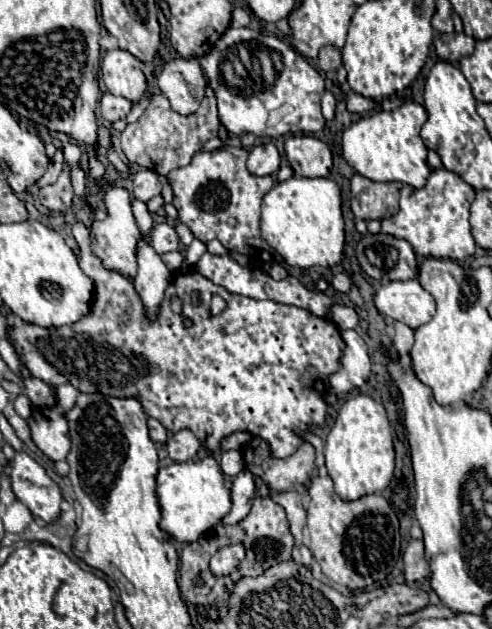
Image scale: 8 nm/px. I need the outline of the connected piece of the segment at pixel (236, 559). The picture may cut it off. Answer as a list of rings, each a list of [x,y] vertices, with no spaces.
[[[235,543],[235,545],[225,545],[221,547],[213,557],[211,557],[211,573],[213,575],[231,575],[239,563],[245,559],[245,547],[241,543]]]

